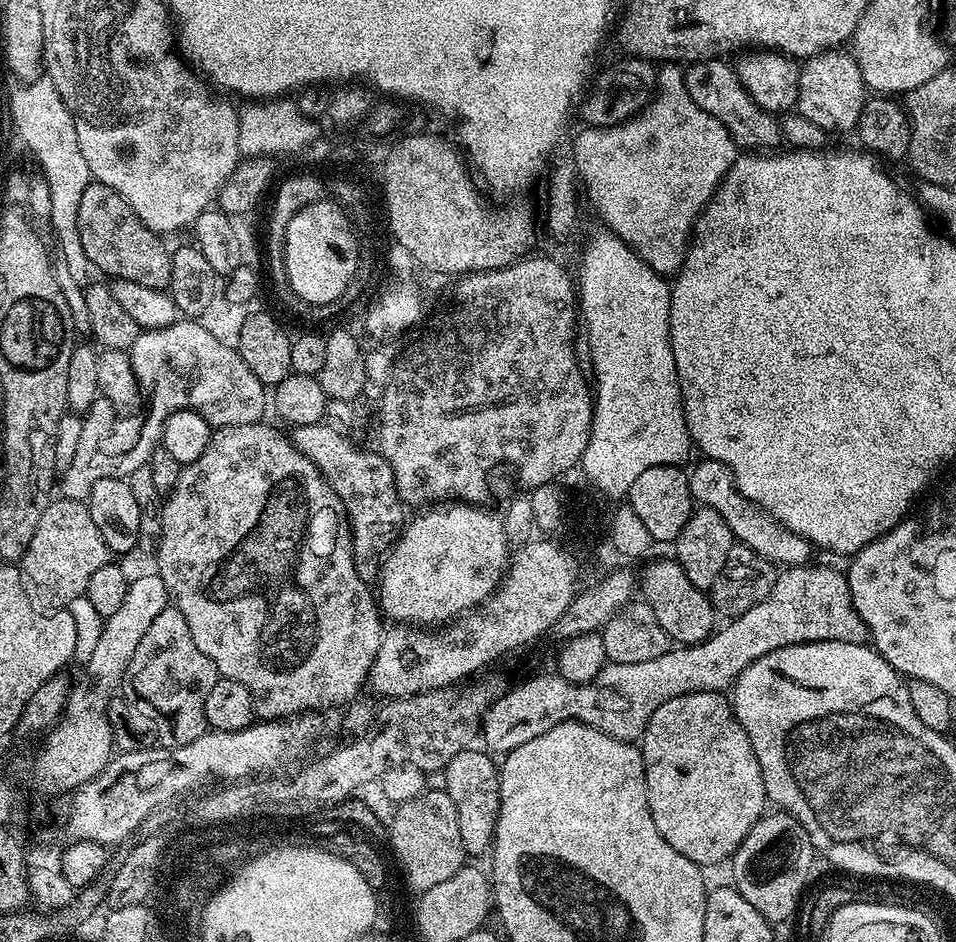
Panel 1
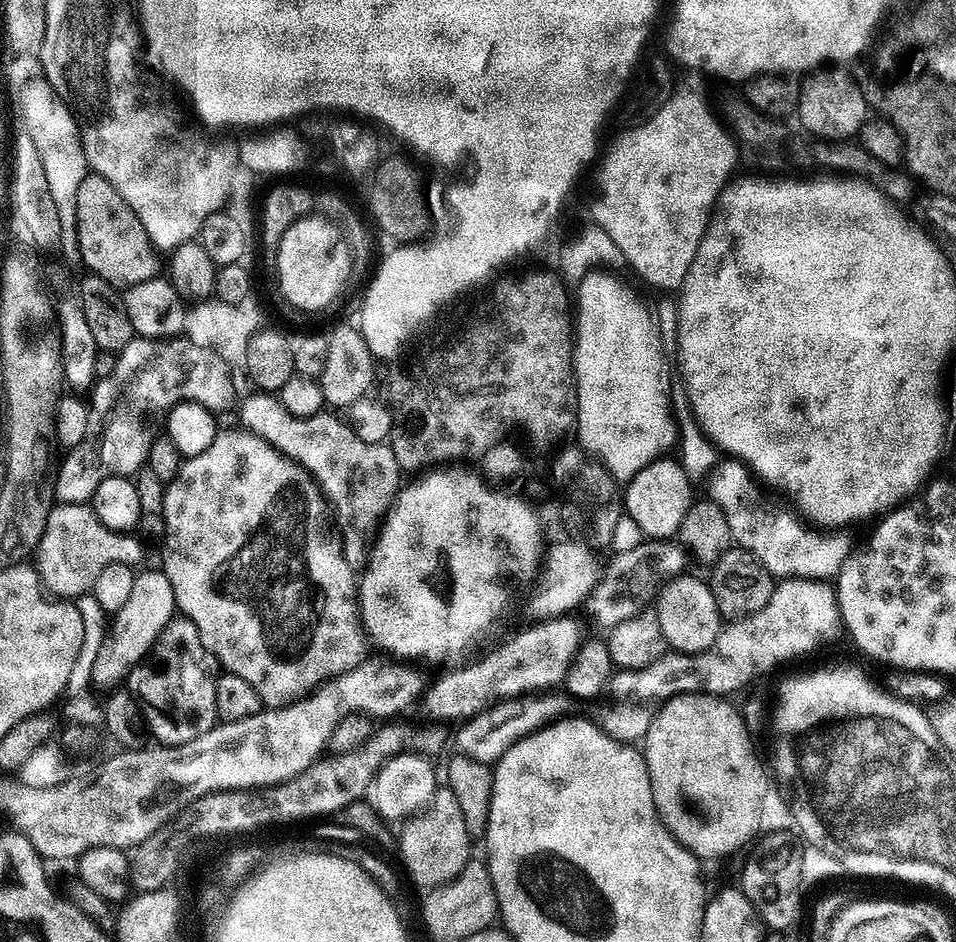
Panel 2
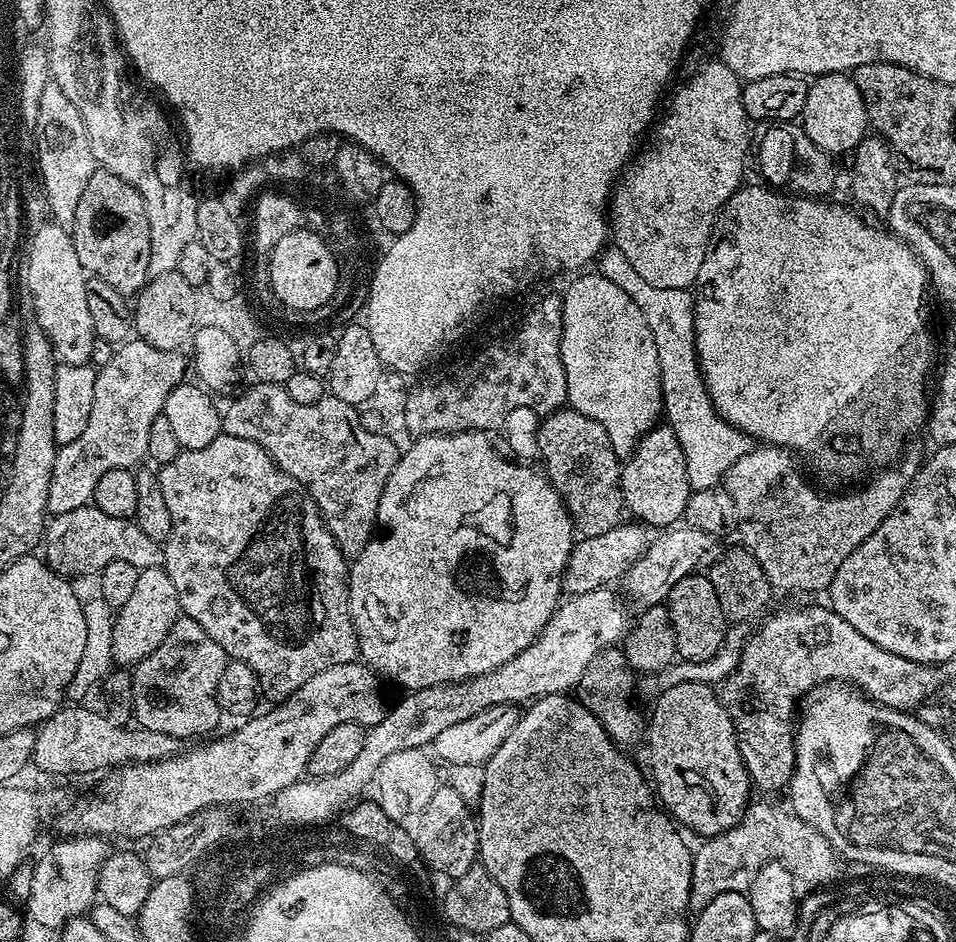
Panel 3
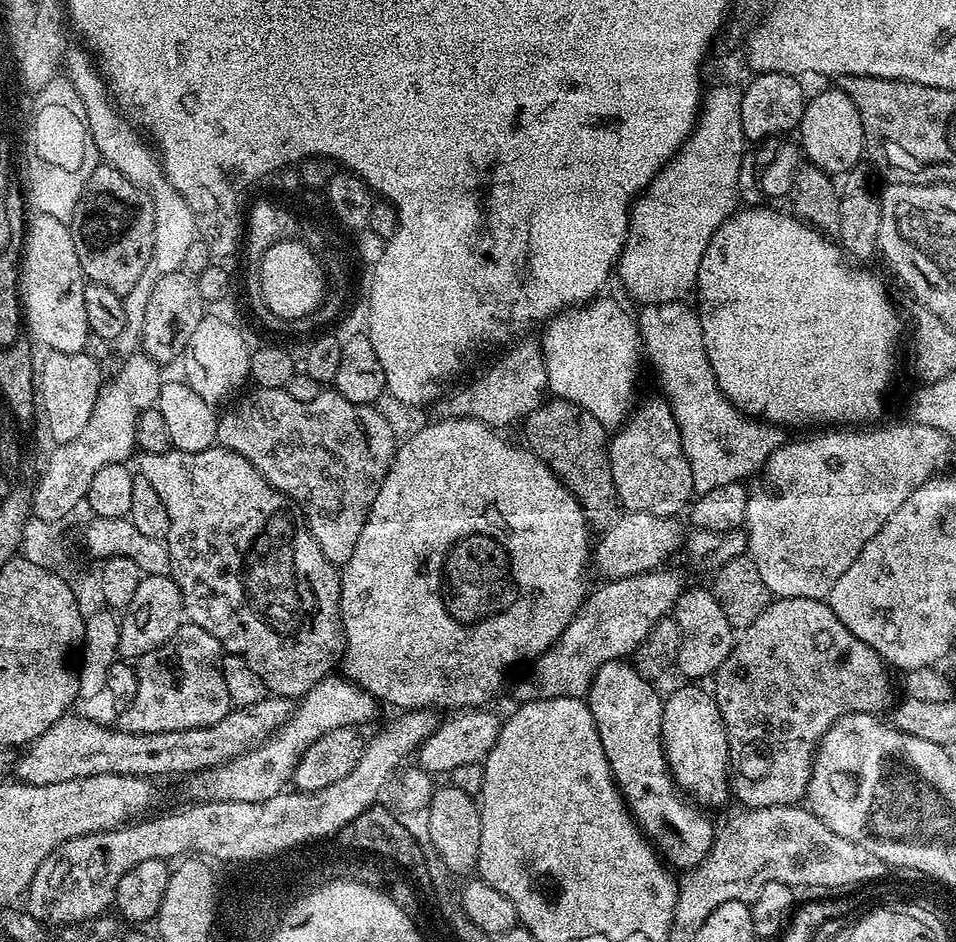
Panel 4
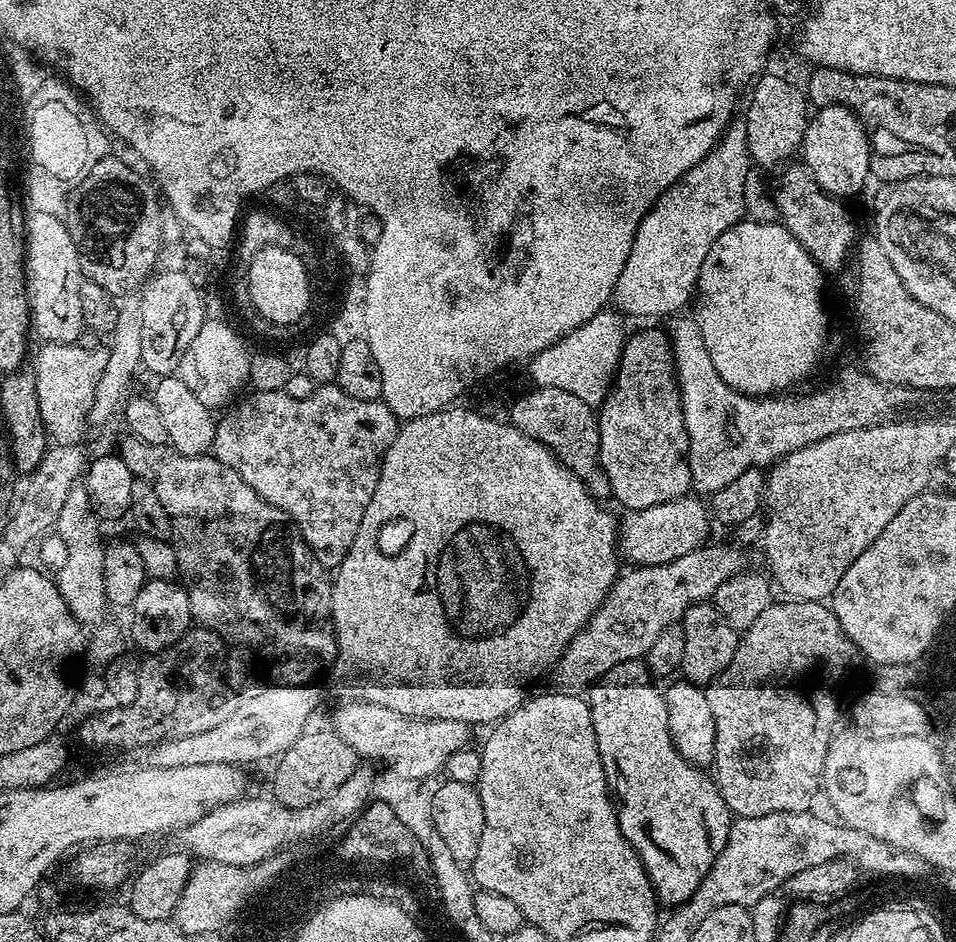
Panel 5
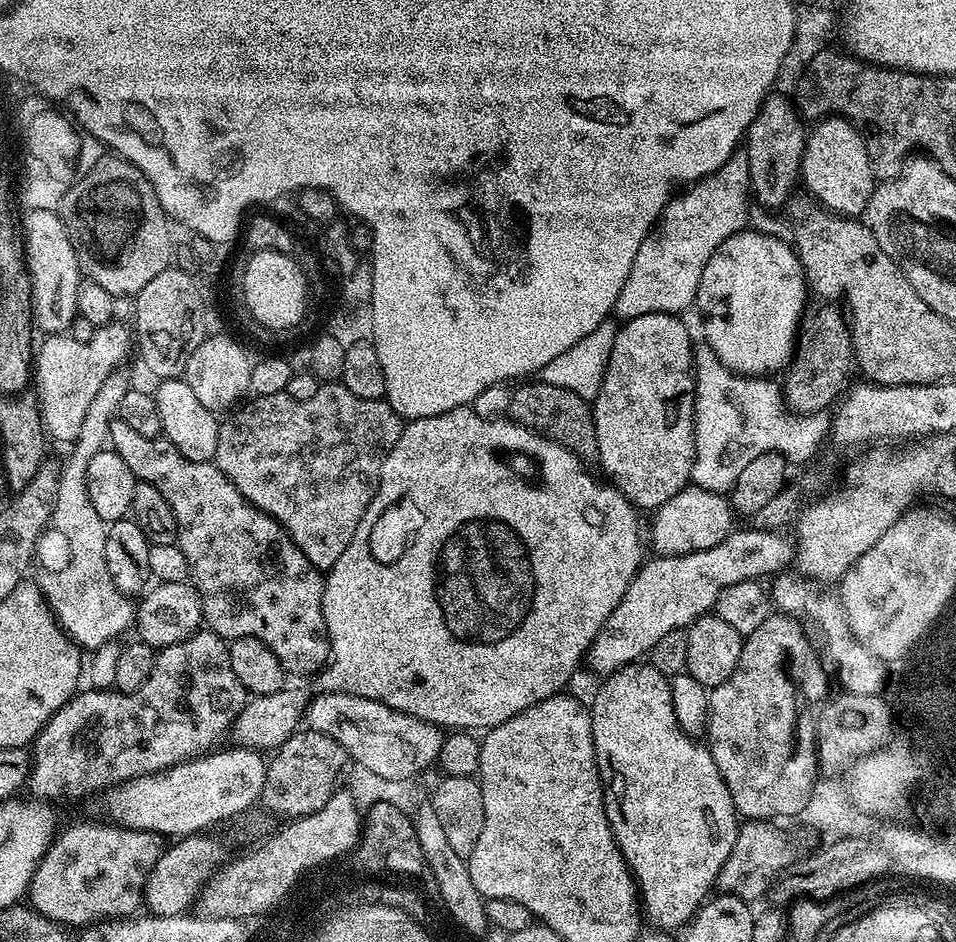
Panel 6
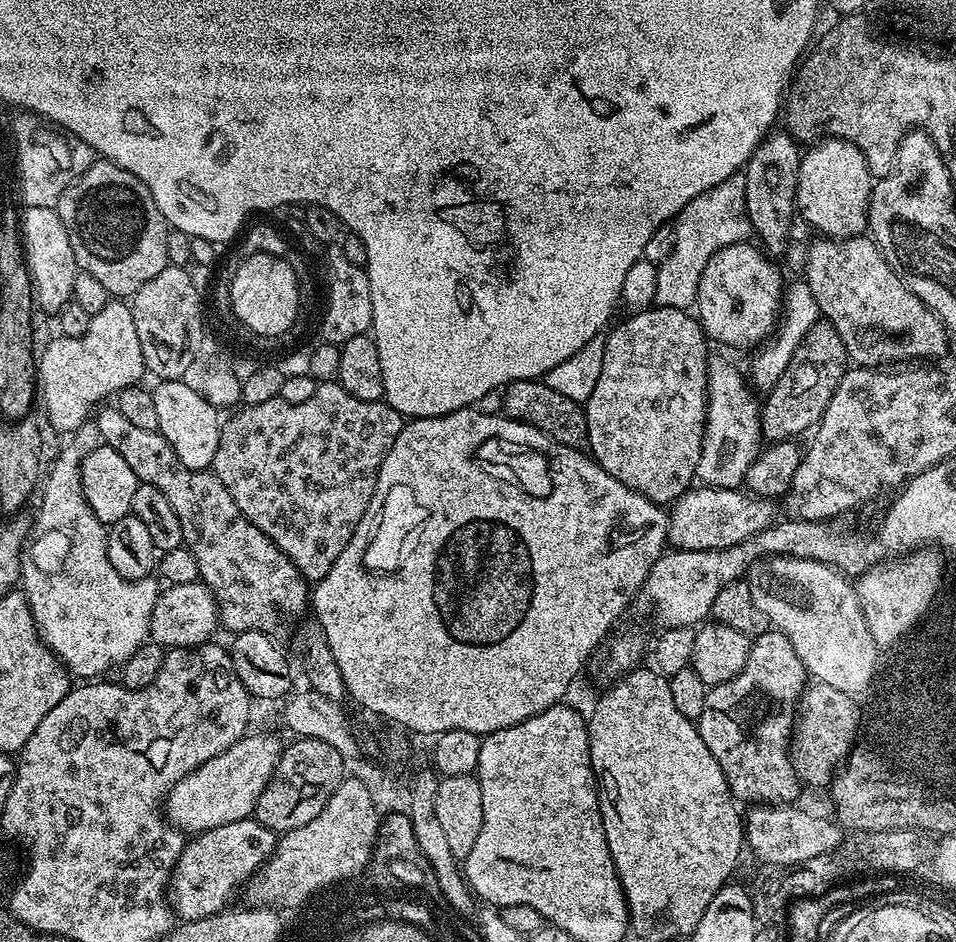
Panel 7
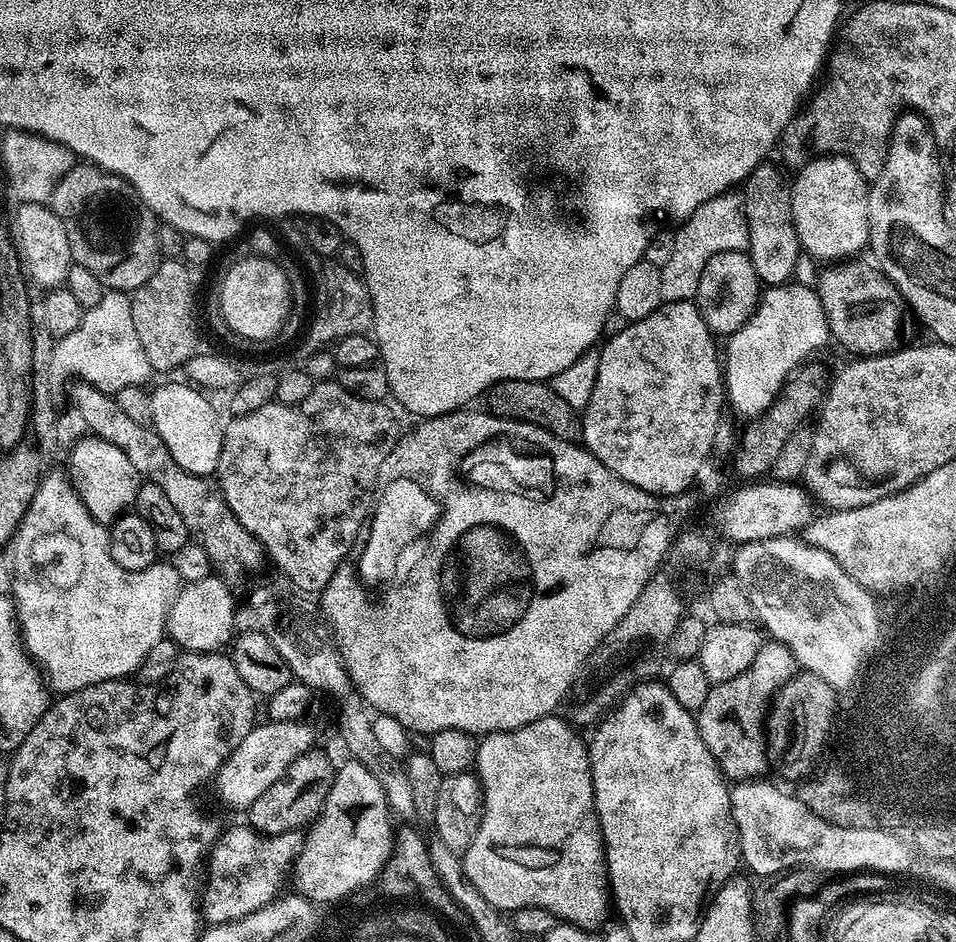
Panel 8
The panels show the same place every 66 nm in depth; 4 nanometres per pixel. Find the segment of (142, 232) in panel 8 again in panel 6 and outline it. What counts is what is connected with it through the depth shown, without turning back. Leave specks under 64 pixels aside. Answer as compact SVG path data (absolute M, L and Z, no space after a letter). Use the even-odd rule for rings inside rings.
M118 155L101 156L78 183L70 186L62 205L62 215L81 273L87 279L98 282L98 286L110 290L114 297L134 298L142 290L142 286L148 285L153 278L158 278L158 274L162 274L162 270L173 263L174 241L172 242L172 232L168 229L170 217L162 210L142 170Z

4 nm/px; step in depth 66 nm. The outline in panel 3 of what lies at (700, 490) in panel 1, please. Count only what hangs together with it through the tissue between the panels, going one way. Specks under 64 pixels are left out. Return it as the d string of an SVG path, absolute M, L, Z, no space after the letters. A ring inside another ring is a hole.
M760 446L747 452L730 466L730 470L722 481L722 486L734 498L736 511L736 528L740 532L739 543L754 554L758 566L766 574L773 589L785 588L788 592L820 592L829 587L838 574L838 566L882 526L884 519L898 506L905 488L910 481L910 472L904 468L888 466L880 472L865 488L857 492L848 492L845 496L823 496L806 477L800 473L796 465L797 457L787 448Z

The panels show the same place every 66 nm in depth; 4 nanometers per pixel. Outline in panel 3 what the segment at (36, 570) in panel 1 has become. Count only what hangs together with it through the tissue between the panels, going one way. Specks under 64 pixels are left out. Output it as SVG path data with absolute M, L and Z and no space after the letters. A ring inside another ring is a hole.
M87 506L70 513L58 513L47 521L46 531L42 537L43 559L49 568L53 568L59 576L88 576L99 574L110 562L130 562L135 568L159 568L162 564L162 545L154 542L143 530L138 530L135 519L114 518L110 514L102 514L95 506Z

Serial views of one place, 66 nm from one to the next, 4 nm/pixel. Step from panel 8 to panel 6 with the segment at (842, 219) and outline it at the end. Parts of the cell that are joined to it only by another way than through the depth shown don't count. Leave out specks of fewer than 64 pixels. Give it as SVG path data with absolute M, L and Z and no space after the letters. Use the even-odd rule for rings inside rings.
M835 114L821 119L813 128L816 129L807 133L800 163L802 184L808 187L807 195L837 216L863 217L878 180L872 177L874 165L868 157L868 147L860 129Z

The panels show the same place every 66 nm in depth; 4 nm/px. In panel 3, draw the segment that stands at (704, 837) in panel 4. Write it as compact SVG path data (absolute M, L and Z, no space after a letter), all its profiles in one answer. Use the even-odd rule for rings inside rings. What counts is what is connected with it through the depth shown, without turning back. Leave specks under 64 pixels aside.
M613 646L602 650L602 654L598 654L598 658L594 658L590 666L586 666L586 672L582 674L574 689L575 699L579 700L582 706L586 706L586 710L590 710L590 714L594 714L598 722L602 722L606 734L617 746L636 744L639 740L641 743L646 736L645 713L640 713L632 705L632 699L636 696L635 679L637 680L637 677L626 662L623 647Z

